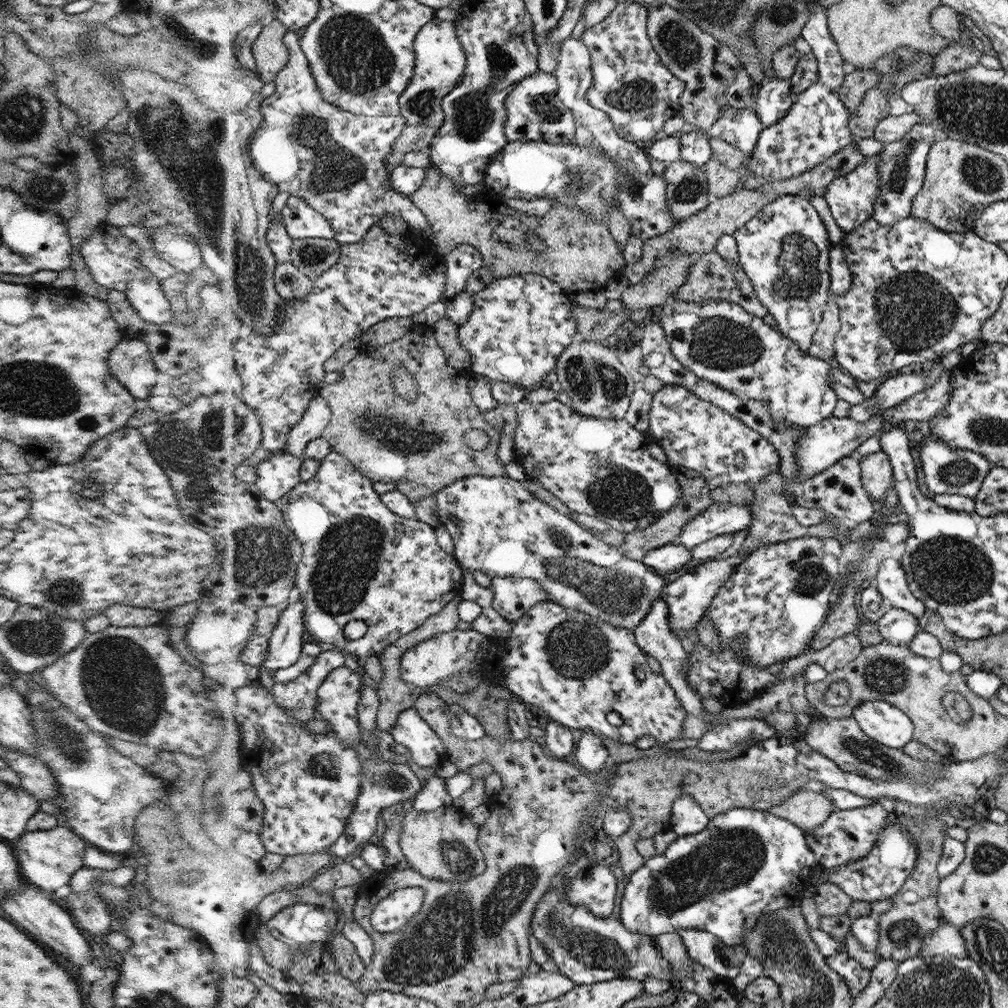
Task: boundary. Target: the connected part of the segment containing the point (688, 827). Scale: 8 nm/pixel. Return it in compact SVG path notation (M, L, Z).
M691 794L675 795L669 822L678 837L697 835L706 828L709 818Z

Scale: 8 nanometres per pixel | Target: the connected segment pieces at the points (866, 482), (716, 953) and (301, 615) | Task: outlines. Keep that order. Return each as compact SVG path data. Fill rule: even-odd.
M882 449L877 453L865 455L859 462L861 481L872 499L884 500L894 484L894 466Z
M684 929L678 933L691 960L720 976L732 980L738 976L744 954L736 946L726 945L715 934L703 930Z
M304 597L288 605L281 614L279 625L271 637L269 657L261 674L294 666L303 655L305 644L310 640L305 616L307 606Z

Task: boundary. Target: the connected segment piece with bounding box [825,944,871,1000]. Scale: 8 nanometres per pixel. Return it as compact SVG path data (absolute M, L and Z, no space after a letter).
M845 944L837 953L825 956L825 961L834 972L843 978L853 1000L867 989L871 980L871 969L866 968L855 957L850 956Z

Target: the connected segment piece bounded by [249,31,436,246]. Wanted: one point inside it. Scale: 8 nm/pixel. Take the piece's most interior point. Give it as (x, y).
(337, 160)

